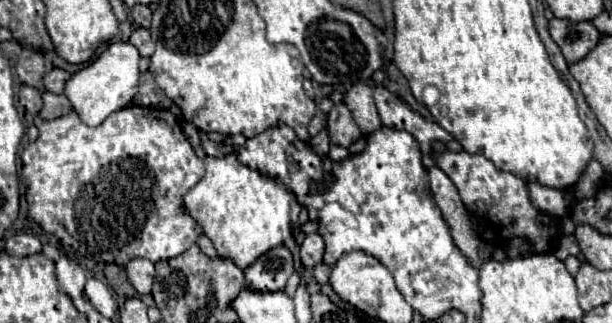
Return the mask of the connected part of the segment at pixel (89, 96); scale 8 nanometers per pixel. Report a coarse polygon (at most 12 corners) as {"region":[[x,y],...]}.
{"region":[[112,42],[66,82],[88,126],[138,92],[140,52]]}

